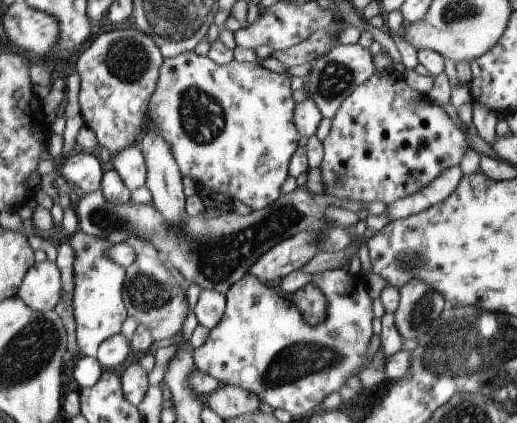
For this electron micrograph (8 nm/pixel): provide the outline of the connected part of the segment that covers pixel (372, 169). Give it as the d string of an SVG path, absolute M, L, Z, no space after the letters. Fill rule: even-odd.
M392 70L383 72L375 72L369 79L360 84L353 92L342 102L338 108L336 115L331 120L331 130L329 136L323 141L323 160L319 167L322 181L324 182L325 192L332 197L338 199L346 198L358 205L365 202L382 201L386 205L393 204L402 198L407 198L426 186L429 186L443 171L448 168L458 167L464 154L469 150L468 140L466 140L465 132L460 131L454 120L448 116L445 110L440 106L435 106L428 101L427 96L414 91L408 87L403 75L399 75Z

